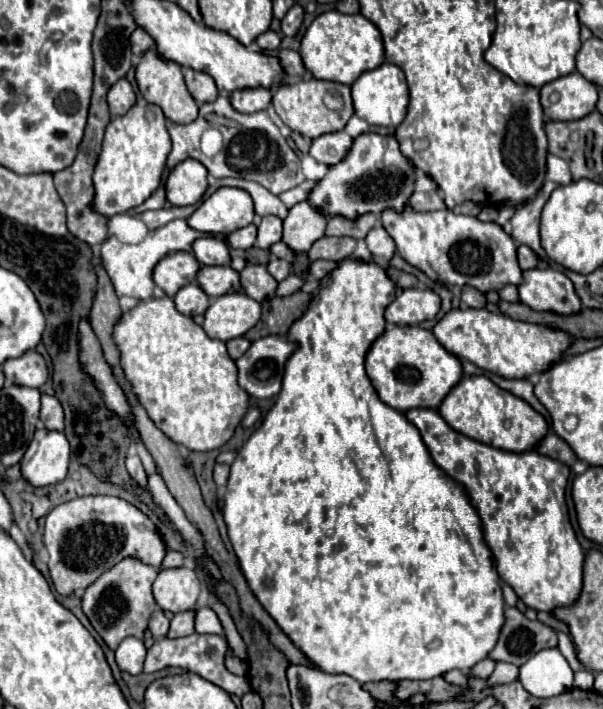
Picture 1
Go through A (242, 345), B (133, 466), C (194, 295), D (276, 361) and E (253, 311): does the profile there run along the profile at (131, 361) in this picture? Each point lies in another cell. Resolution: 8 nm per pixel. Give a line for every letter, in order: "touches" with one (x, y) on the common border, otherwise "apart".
A: touches (228, 353)
B: apart
C: touches (180, 311)
D: touches (239, 384)
E: touches (209, 335)

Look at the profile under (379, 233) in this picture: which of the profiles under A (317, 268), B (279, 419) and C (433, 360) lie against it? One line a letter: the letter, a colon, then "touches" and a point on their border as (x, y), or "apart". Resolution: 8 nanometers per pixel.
A: apart
B: touches (376, 262)
C: apart

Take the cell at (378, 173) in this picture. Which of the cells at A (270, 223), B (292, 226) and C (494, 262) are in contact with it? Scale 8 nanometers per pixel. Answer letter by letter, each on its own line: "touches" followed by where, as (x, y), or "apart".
A: apart
B: touches (317, 208)
C: touches (393, 210)

